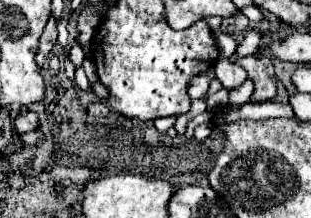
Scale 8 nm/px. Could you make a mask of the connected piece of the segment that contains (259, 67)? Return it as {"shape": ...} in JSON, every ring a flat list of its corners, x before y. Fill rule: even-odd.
{"shape":[[246,55,236,59,238,65,244,65,248,77,254,79,254,101,268,101,276,93,276,77,274,65,270,59,262,55]]}

